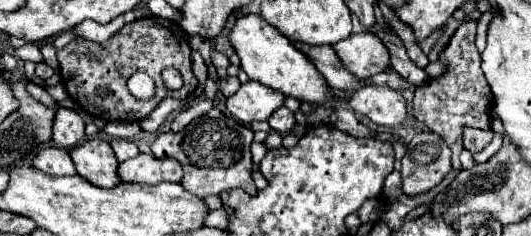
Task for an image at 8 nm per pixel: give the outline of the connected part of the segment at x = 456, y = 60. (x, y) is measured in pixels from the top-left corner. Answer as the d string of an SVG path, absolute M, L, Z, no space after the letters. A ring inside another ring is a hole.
M468 20L462 22L448 46L442 50L440 60L448 64L448 70L432 78L426 86L416 88L414 100L412 100L412 116L428 126L432 132L440 134L442 140L452 148L452 164L458 170L460 168L460 152L462 152L462 128L474 126L474 128L490 128L490 106L492 106L492 94L488 82L484 82L484 74L480 68L480 56L478 48L474 44L476 36L476 22Z

